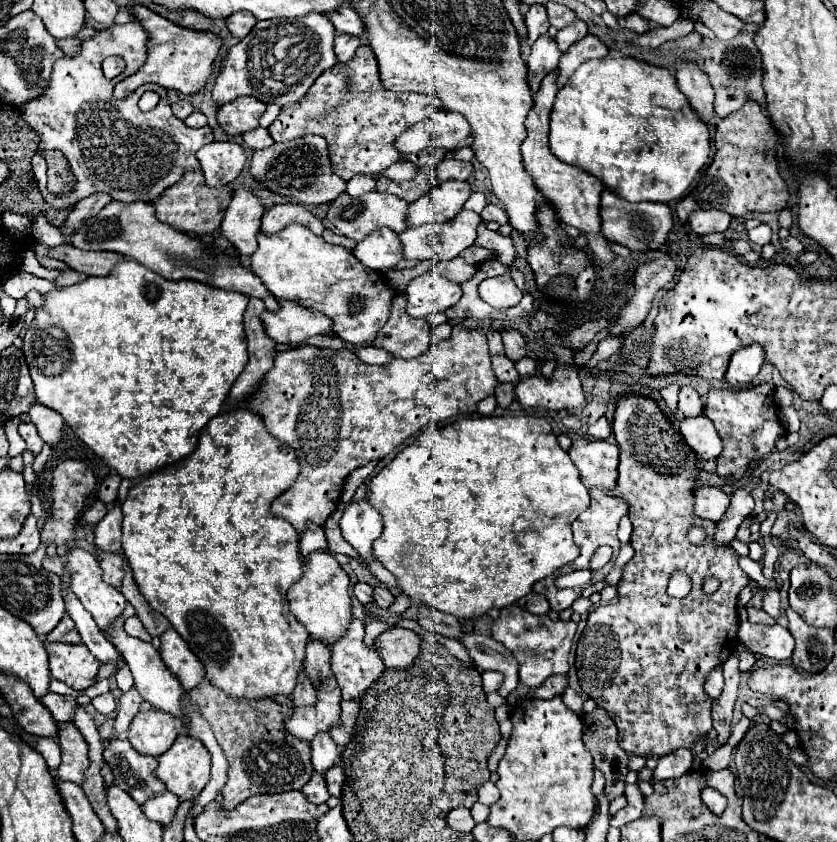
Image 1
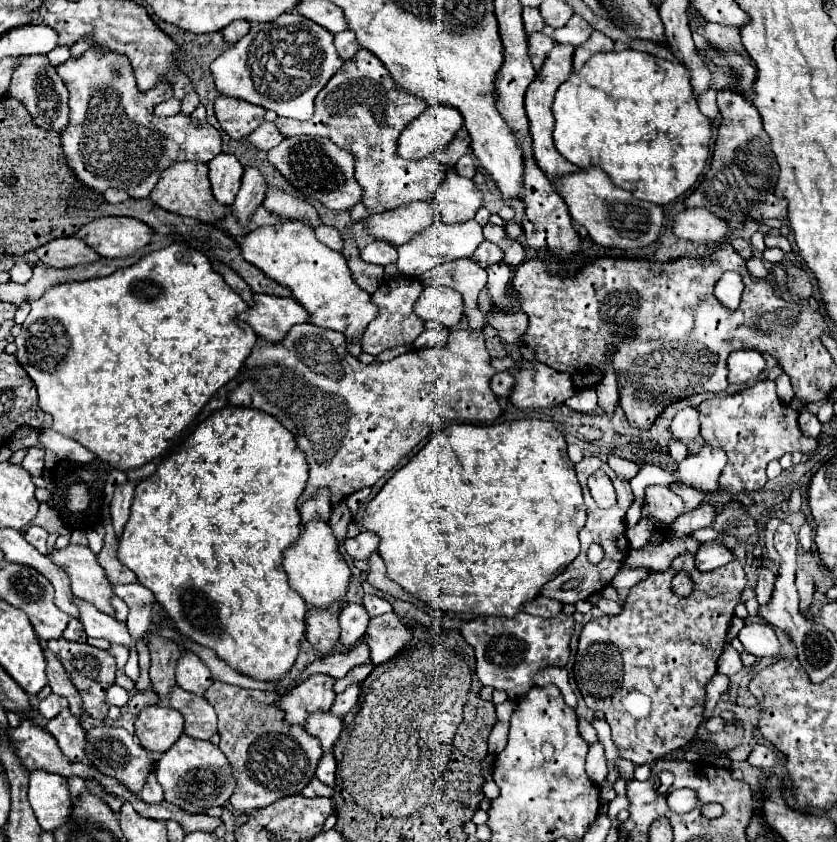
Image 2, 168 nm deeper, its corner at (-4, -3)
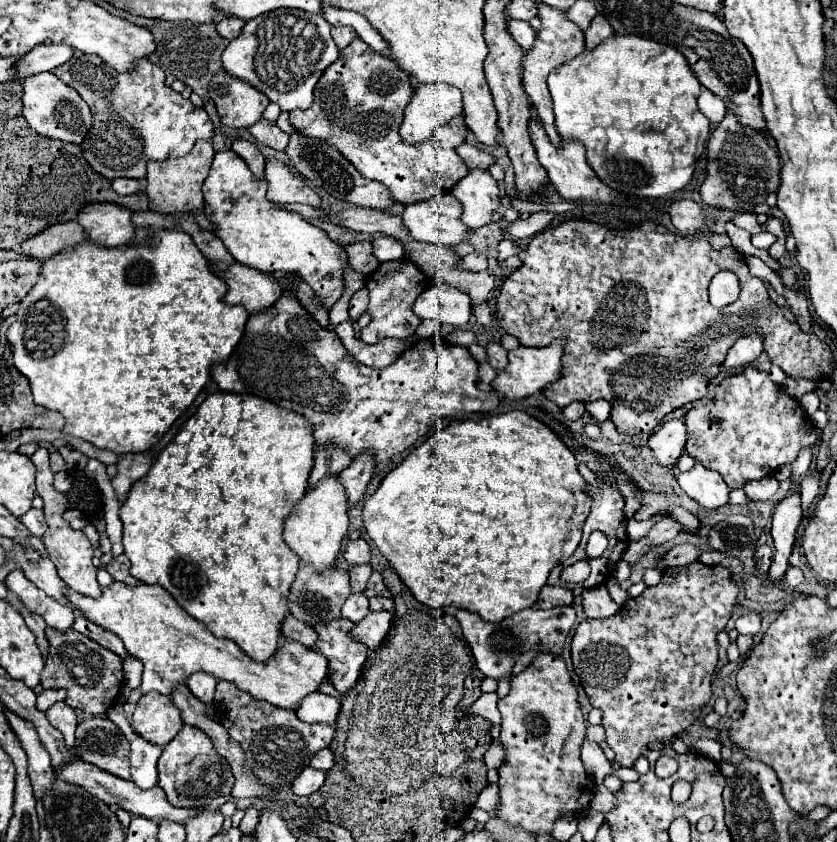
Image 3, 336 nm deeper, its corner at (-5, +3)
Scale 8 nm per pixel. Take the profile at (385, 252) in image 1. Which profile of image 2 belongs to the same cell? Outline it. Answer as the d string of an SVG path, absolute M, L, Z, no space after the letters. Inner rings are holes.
M372 241L368 243L364 249L360 249L360 257L362 261L366 263L374 263L374 265L390 265L390 263L396 263L398 259L398 253L396 249L386 243L386 241Z

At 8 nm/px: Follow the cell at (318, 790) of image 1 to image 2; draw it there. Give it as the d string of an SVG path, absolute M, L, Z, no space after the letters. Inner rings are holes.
M314 777L314 779L304 787L302 795L304 795L304 797L332 797L332 795L334 795L334 789L332 789L332 787L326 787L320 779Z

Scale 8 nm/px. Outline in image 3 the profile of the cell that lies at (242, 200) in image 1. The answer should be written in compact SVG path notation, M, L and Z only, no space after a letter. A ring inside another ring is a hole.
M235 139L235 143L233 143L233 147L231 147L239 157L243 157L245 159L245 163L249 165L249 169L253 171L253 175L255 177L263 177L263 173L265 173L265 157L261 155L261 151L257 149L257 145L255 143L251 143L251 141L247 141L247 139Z

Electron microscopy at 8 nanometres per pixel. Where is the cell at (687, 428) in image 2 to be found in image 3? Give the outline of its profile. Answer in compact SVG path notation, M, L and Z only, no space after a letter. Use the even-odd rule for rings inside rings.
M671 419L663 423L661 429L649 437L647 447L653 451L659 467L671 469L677 465L677 459L683 453L685 439L687 439L687 433L685 433L683 419Z

